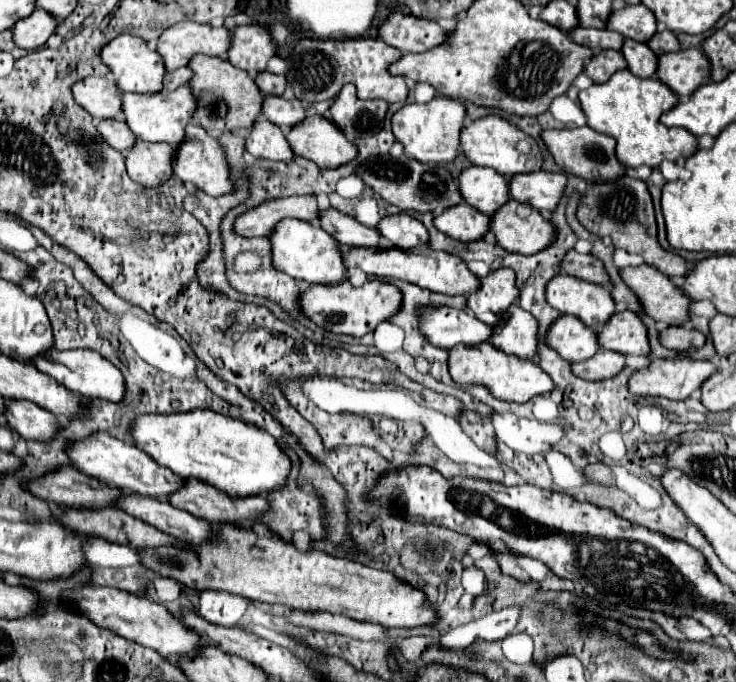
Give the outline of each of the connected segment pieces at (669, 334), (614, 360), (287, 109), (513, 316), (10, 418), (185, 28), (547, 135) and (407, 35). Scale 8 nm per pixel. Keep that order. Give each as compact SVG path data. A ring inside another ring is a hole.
M667 327L659 331L659 343L673 351L689 351L697 349L705 343L705 335L697 329L685 329L685 327Z
M597 351L591 359L585 359L583 363L571 363L571 371L575 371L577 377L599 381L609 379L617 375L625 367L625 357L615 351Z
M265 95L263 99L263 117L279 127L293 127L305 119L303 103L297 99L285 99L277 95Z
M511 305L505 321L495 323L489 343L495 349L507 351L509 355L519 355L523 359L533 359L537 349L537 321L531 313L517 305Z
M11 401L7 405L7 423L13 431L17 431L27 441L49 441L59 431L59 419L43 407L31 401Z
M181 21L167 31L157 41L157 53L165 61L167 71L175 71L189 63L189 59L197 53L203 55L225 55L231 43L229 29L225 27L209 27L193 21Z
M573 127L573 129L543 129L541 139L555 157L555 163L565 171L587 181L591 179L615 179L625 173L625 167L615 159L615 139L603 133L593 131L591 127Z
M389 13L379 25L379 37L403 53L427 51L447 39L447 31L429 19L405 13Z

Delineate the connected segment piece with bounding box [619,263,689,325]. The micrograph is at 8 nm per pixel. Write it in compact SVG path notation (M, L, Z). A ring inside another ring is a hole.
M651 265L621 267L621 279L637 295L645 315L665 325L683 325L689 317L689 299L673 281Z

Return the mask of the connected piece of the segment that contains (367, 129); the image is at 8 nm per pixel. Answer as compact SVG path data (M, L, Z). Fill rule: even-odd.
M343 85L335 103L329 107L329 113L333 123L347 137L367 137L381 131L387 107L389 105L381 99L361 101L355 95L353 85Z

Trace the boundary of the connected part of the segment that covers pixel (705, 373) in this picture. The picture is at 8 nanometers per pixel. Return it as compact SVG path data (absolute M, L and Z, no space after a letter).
M677 357L677 359L653 359L647 369L635 371L629 377L629 391L639 397L649 397L649 395L659 395L667 399L687 399L693 391L701 387L701 383L715 373L717 367L709 361L699 361L699 359L689 359L689 357Z

